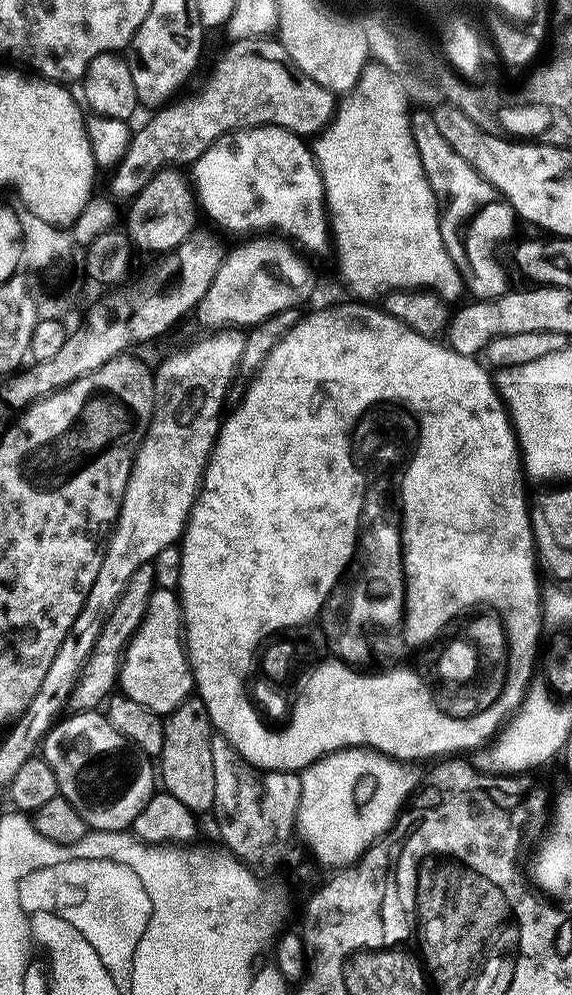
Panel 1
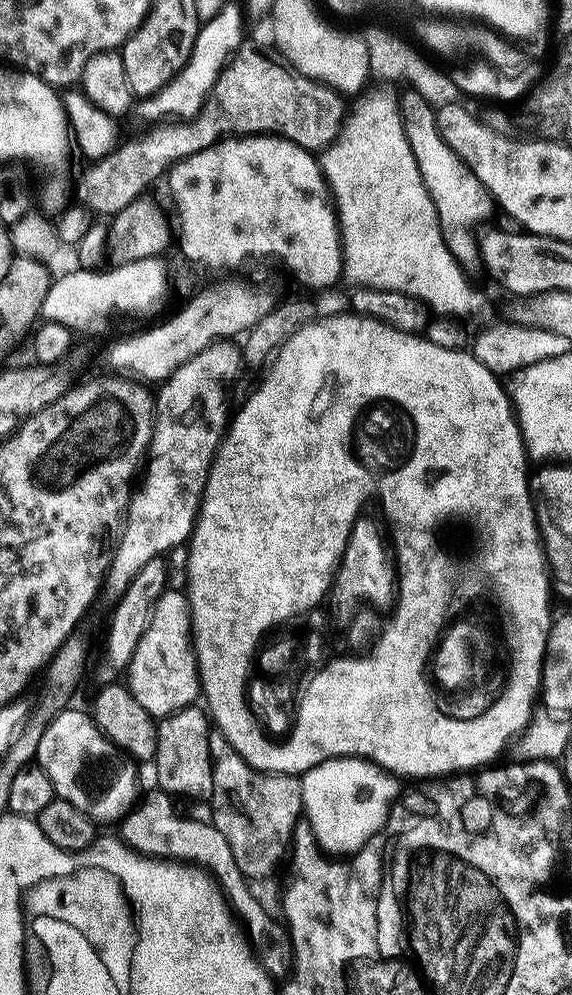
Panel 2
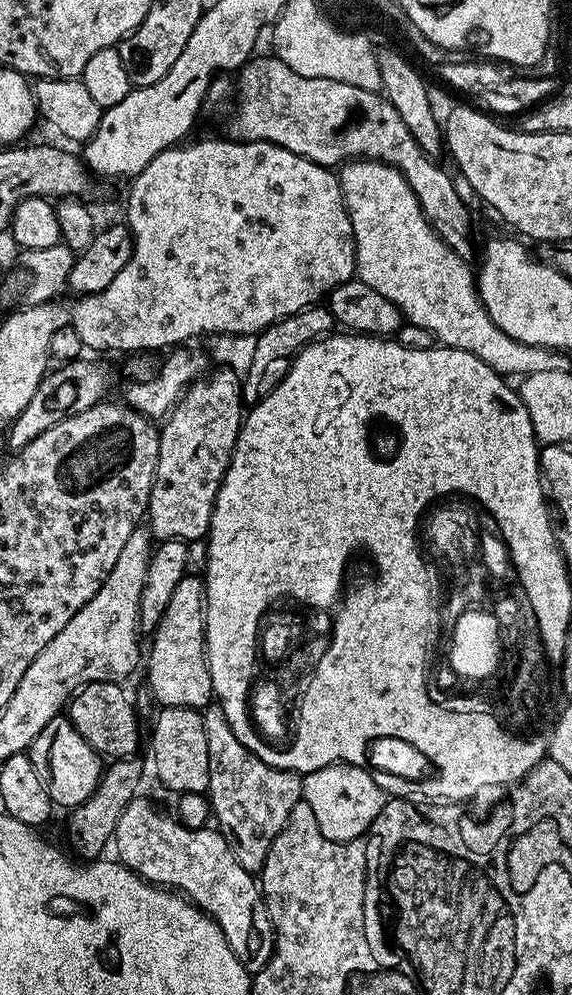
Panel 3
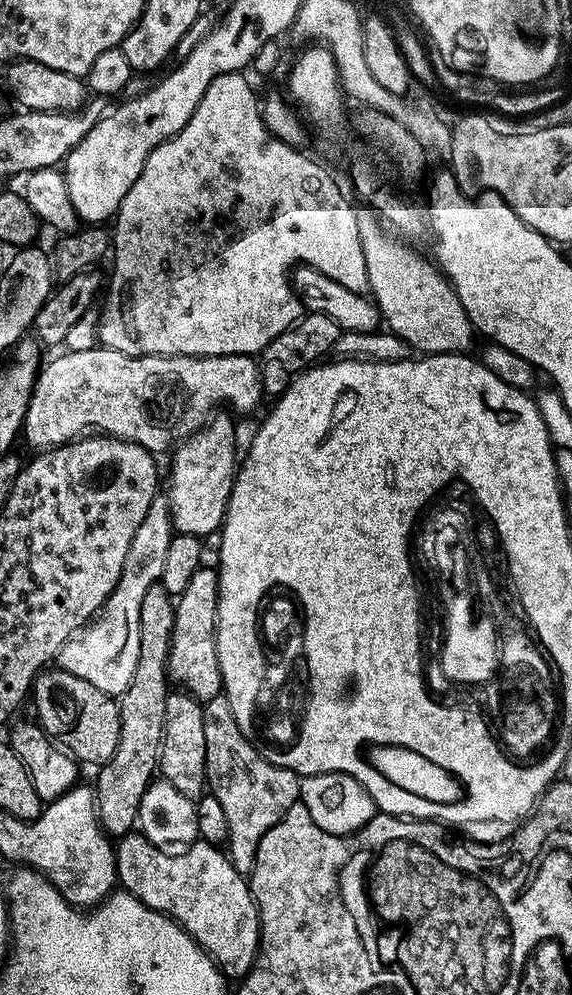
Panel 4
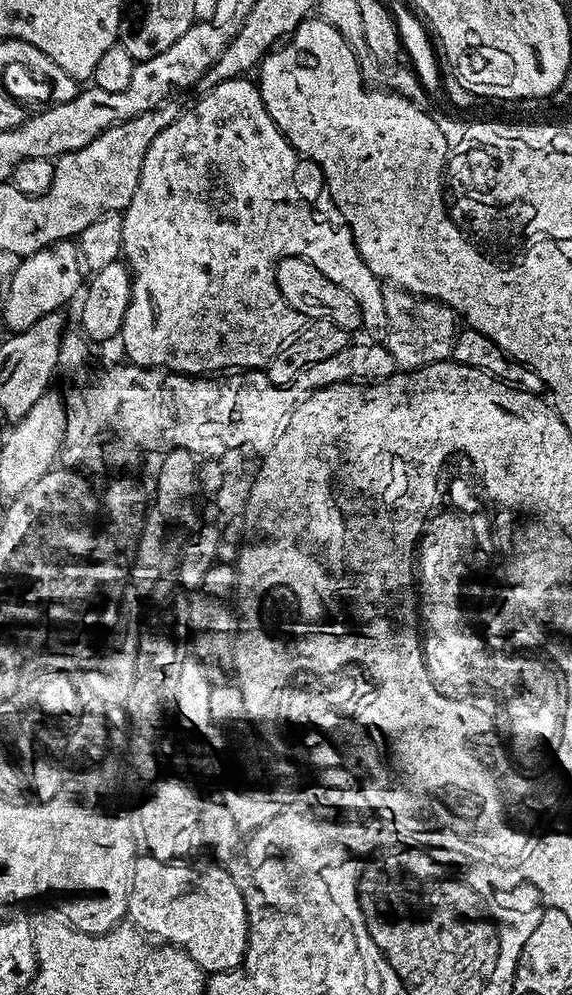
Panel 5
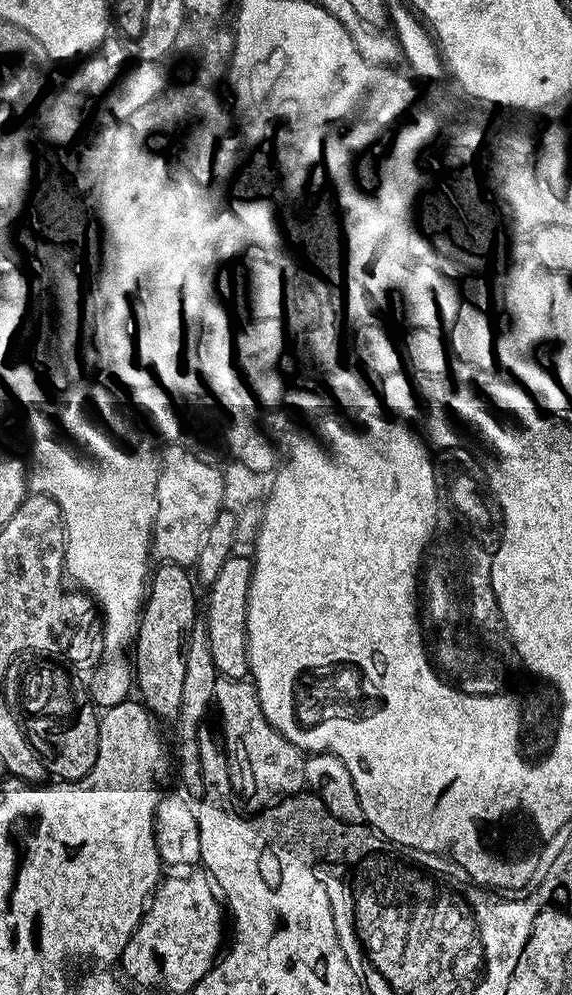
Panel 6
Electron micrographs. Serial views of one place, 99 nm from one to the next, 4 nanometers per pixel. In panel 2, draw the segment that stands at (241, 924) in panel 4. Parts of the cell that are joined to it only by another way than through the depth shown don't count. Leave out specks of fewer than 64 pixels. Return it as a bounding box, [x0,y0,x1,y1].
[119,790,292,978]

